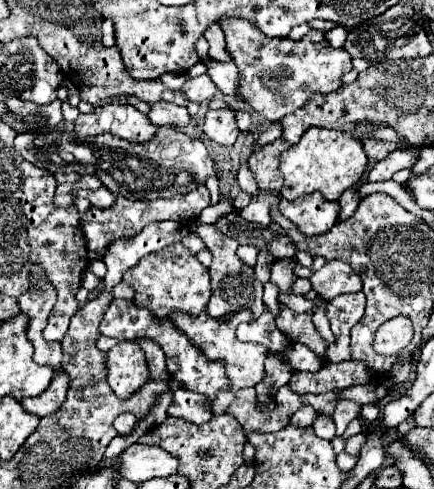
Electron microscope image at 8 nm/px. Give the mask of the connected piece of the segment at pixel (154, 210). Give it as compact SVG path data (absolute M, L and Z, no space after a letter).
M199 185L195 191L185 193L185 195L175 195L173 199L157 199L157 201L131 201L131 199L121 199L117 197L117 207L111 207L109 211L101 211L97 207L91 207L91 211L85 217L83 223L83 233L87 239L87 249L103 253L107 245L113 239L119 237L129 237L137 235L143 227L147 227L153 221L179 221L181 225L187 225L199 217L199 213L211 203L209 189L205 185Z

